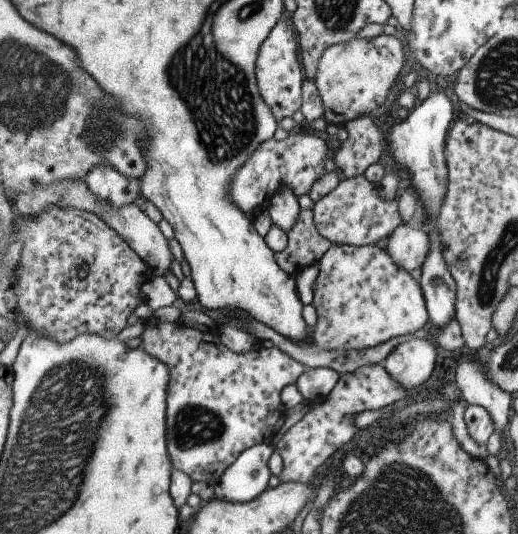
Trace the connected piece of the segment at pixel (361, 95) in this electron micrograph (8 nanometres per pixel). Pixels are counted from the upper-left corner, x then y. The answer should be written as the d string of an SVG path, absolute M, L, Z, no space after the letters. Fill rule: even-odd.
M386 34L370 39L354 37L324 49L316 64L314 85L322 102L325 123L340 126L358 117L371 116L386 101L403 65L402 43L398 37Z

